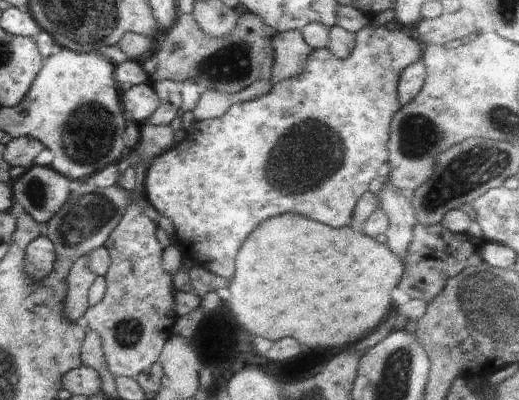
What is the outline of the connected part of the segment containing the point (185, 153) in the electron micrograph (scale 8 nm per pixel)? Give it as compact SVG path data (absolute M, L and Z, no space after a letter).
M371 22L365 25L361 30L356 32L356 41L347 58L339 58L335 56L329 48L312 49L311 56L304 66L304 71L300 75L276 82L271 87L271 92L267 92L265 96L259 96L255 100L249 102L241 102L241 104L233 104L225 116L215 118L215 120L194 120L191 128L185 132L185 140L179 142L177 146L173 146L171 150L167 150L165 154L161 154L161 158L157 158L149 170L147 170L147 178L145 178L145 196L149 198L151 205L155 206L161 214L165 214L177 228L175 236L179 242L179 248L183 252L185 258L195 258L195 264L215 272L217 276L223 278L231 278L235 272L235 256L239 252L239 246L243 244L243 240L249 236L249 232L265 218L269 216L279 216L283 212L297 212L303 216L309 216L313 220L319 220L323 224L329 224L333 228L343 228L351 224L351 216L353 216L353 208L355 202L359 200L359 196L369 188L371 180L377 178L379 168L387 162L387 148L385 142L389 138L391 132L391 120L393 114L401 108L399 98L397 98L397 80L403 68L407 68L409 64L417 62L421 58L421 48L417 44L417 40L413 40L409 34L405 34L401 27L399 30L389 30L385 26L375 25Z

